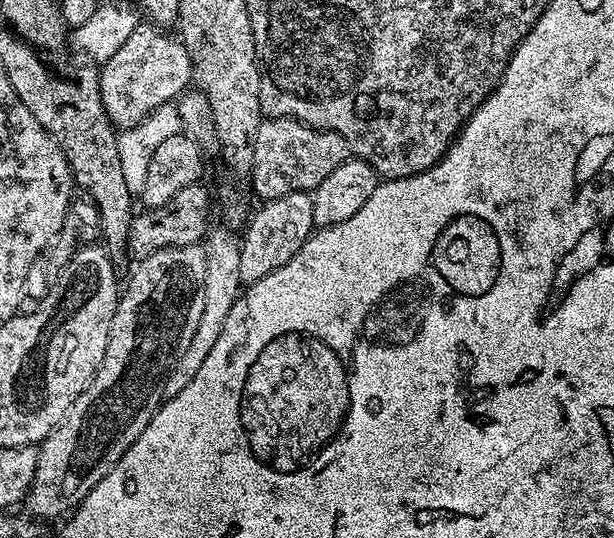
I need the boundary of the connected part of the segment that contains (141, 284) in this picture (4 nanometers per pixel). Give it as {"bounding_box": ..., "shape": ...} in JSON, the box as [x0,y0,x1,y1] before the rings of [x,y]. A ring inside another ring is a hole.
{"bounding_box":[27,244,208,520],"shape":[[[198,244],[163,248],[154,254],[144,255],[138,261],[142,262],[134,268],[129,283],[126,286],[124,283],[117,299],[117,307],[109,325],[107,352],[95,376],[75,400],[75,404],[71,404],[64,420],[39,443],[35,480],[27,495],[30,515],[41,520],[60,519],[76,510],[78,502],[87,497],[91,488],[95,488],[95,484],[103,480],[103,476],[107,476],[107,472],[121,459],[123,452],[127,452],[127,448],[135,444],[143,428],[147,428],[147,424],[153,419],[153,413],[163,401],[159,393],[163,379],[171,372],[171,368],[175,368],[179,356],[183,356],[187,344],[191,344],[195,328],[199,328],[199,316],[203,316],[208,259],[204,245]]]}

